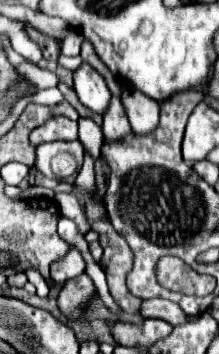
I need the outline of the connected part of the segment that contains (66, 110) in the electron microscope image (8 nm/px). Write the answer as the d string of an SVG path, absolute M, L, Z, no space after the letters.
M62 102L62 104L56 104L56 106L52 106L52 114L53 116L62 115L70 120L78 121L80 116L68 102Z

